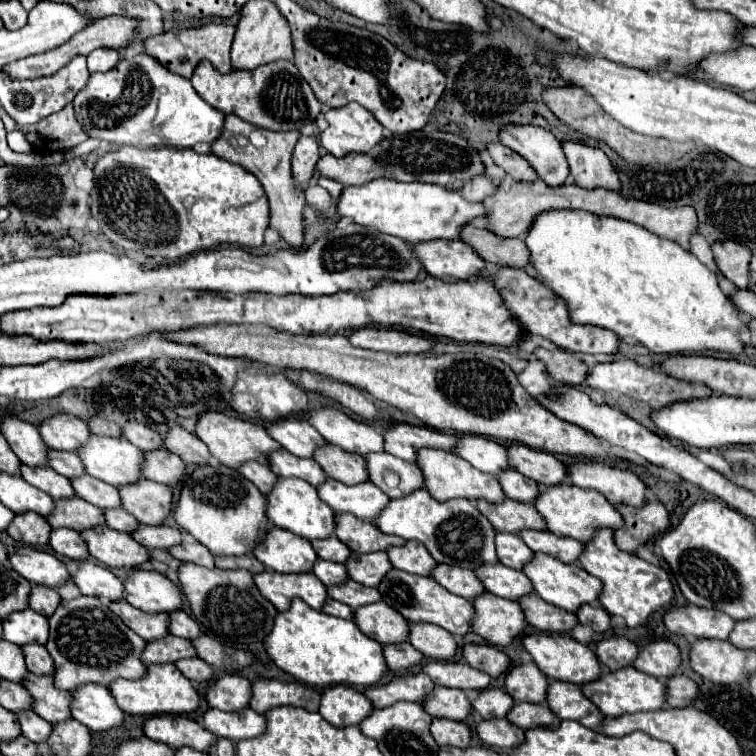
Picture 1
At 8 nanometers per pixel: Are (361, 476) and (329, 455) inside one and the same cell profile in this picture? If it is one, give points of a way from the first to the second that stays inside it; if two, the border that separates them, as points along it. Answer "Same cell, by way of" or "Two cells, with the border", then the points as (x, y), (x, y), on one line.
Same cell, by way of (355, 465)

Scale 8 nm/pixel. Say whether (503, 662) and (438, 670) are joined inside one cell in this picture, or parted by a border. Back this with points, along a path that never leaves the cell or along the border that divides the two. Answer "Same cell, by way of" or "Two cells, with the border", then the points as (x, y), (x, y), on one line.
Two cells, with the border (467, 663), (471, 665), (471, 667), (474, 667), (479, 671), (484, 671), (485, 673), (488, 673), (493, 678)

